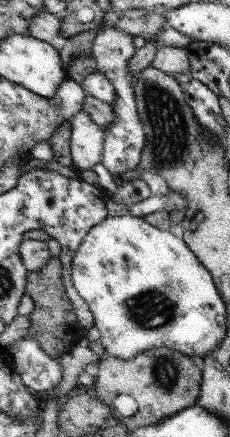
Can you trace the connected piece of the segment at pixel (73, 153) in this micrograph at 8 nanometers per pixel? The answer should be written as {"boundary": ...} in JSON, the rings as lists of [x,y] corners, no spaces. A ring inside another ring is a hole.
{"boundary":[[[80,111],[69,119],[69,154],[75,171],[92,169],[101,159],[104,129]]]}

